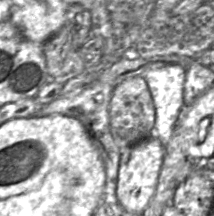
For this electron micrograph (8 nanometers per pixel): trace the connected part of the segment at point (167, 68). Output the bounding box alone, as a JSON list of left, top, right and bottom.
[143,63,186,146]

